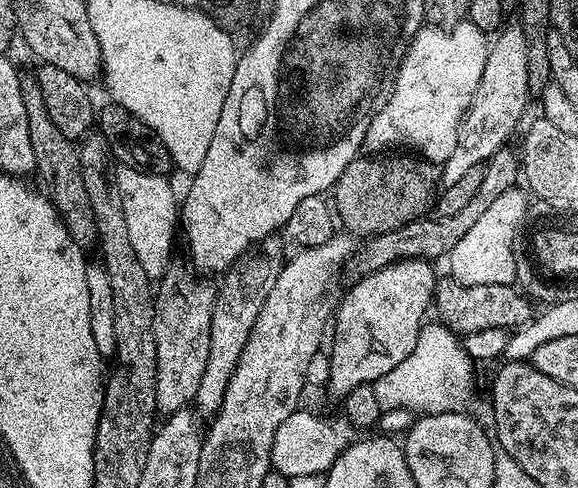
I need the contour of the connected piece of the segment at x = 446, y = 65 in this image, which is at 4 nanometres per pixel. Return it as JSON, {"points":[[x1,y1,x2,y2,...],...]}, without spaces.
{"points":[[467,22,457,28,437,28,421,26,416,37,404,51,404,59,396,69,396,79,392,81,392,93,388,100,377,111,370,122,370,130,366,130,364,148,372,154,384,154,389,150,407,150,409,153,437,165,443,165,450,154,454,154,454,146,458,146,458,126,464,113,468,111,474,90,478,90,478,82,482,82,482,70,486,66,489,37,478,26]]}

